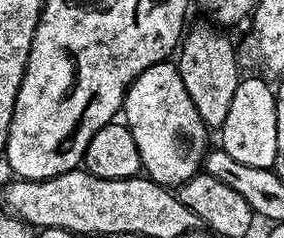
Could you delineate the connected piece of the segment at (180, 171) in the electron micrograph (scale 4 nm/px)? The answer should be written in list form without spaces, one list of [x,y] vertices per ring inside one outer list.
[[[173,60],[161,61],[140,73],[126,89],[122,113],[132,139],[136,139],[136,151],[140,151],[145,176],[157,185],[167,187],[183,185],[188,179],[198,176],[212,133],[204,119],[200,119],[200,111],[196,111]]]

